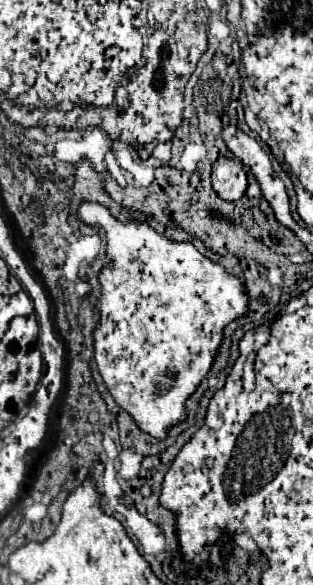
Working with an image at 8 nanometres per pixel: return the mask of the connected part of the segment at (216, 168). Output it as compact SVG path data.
M219 157L213 163L211 181L215 193L225 201L239 201L247 189L247 175L239 159Z

